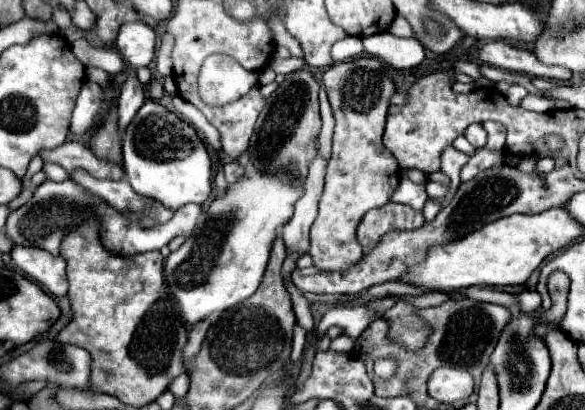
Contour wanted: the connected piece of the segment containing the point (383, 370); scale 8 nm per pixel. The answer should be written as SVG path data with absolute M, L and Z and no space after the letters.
M378 359L374 363L374 373L380 377L380 379L388 379L392 377L396 371L396 361L394 359Z

